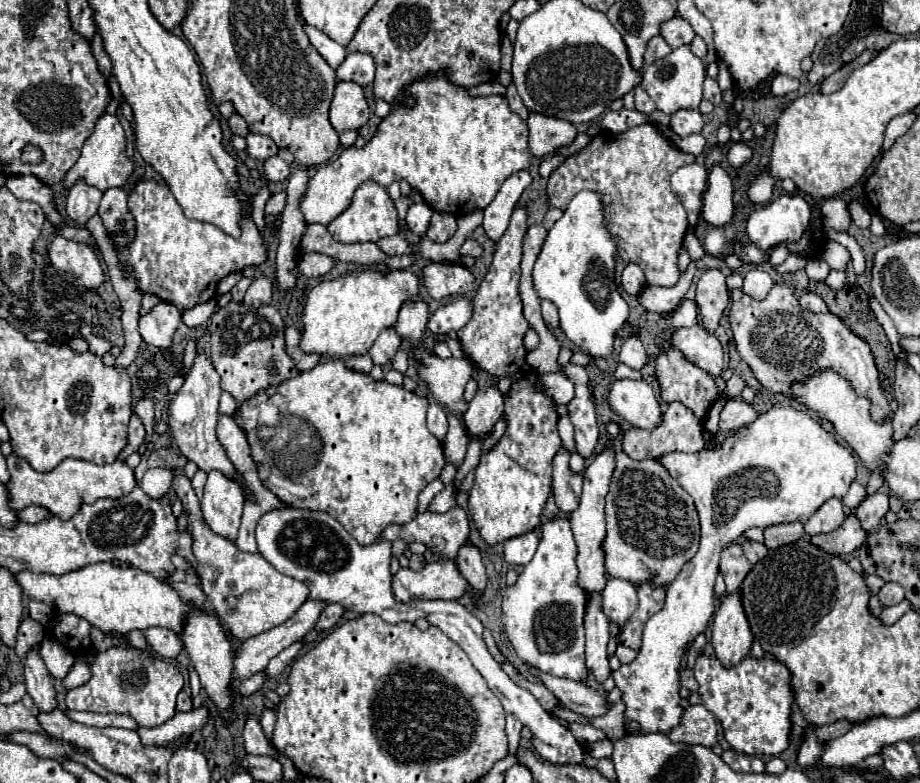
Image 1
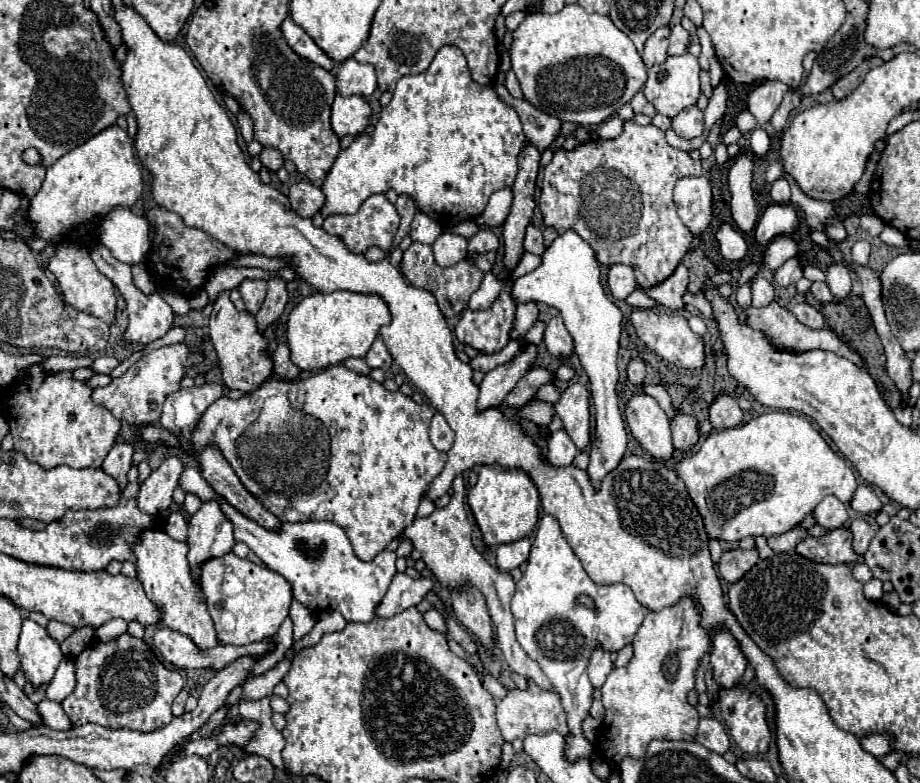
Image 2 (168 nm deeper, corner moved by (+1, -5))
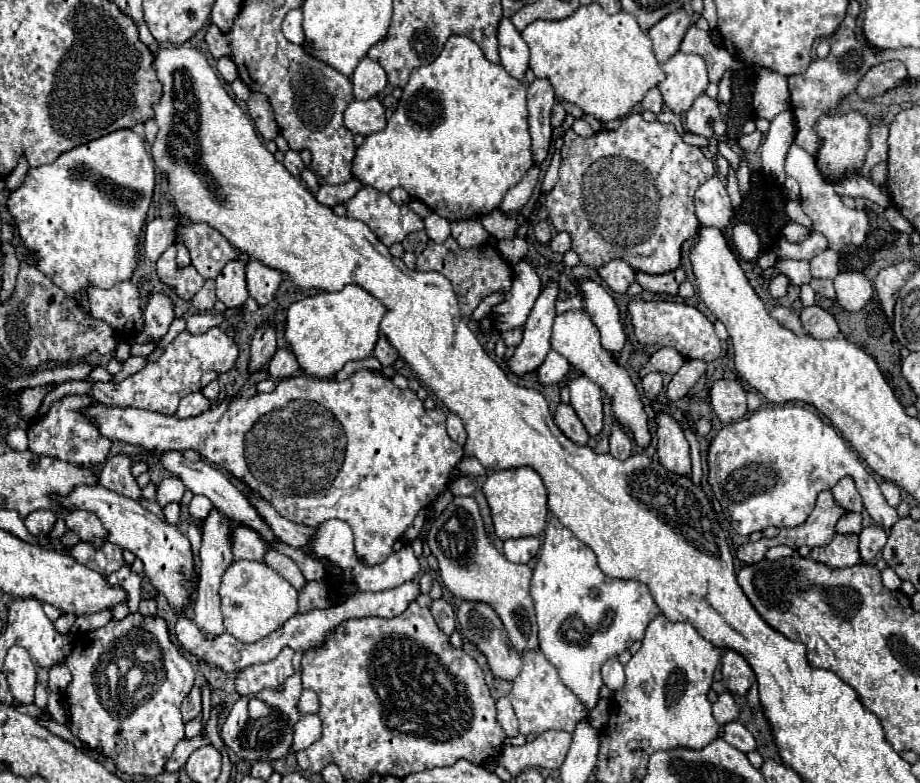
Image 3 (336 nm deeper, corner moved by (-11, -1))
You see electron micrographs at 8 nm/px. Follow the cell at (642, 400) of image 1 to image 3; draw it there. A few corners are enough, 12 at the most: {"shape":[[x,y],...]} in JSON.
{"shape":[[658,413],[660,465],[692,475],[690,449],[682,427]]}

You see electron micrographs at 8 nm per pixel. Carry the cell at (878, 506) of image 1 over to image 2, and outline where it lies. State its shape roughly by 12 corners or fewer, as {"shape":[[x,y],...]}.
{"shape":[[868,519],[852,521],[854,551],[862,555],[876,531]]}

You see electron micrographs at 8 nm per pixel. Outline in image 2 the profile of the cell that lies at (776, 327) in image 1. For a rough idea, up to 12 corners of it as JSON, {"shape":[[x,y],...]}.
{"shape":[[778,301],[746,309],[746,325],[762,331],[776,349],[812,349],[862,357],[832,329],[808,329]]}

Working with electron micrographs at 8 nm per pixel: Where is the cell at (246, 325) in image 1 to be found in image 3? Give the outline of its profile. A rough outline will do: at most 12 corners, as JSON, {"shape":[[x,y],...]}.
{"shape":[[242,259],[216,277],[216,295],[226,307],[248,297]]}

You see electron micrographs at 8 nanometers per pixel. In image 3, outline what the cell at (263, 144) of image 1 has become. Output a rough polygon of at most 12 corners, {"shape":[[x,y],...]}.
{"shape":[[298,151],[284,155],[284,167],[294,177],[300,177],[304,163]]}

